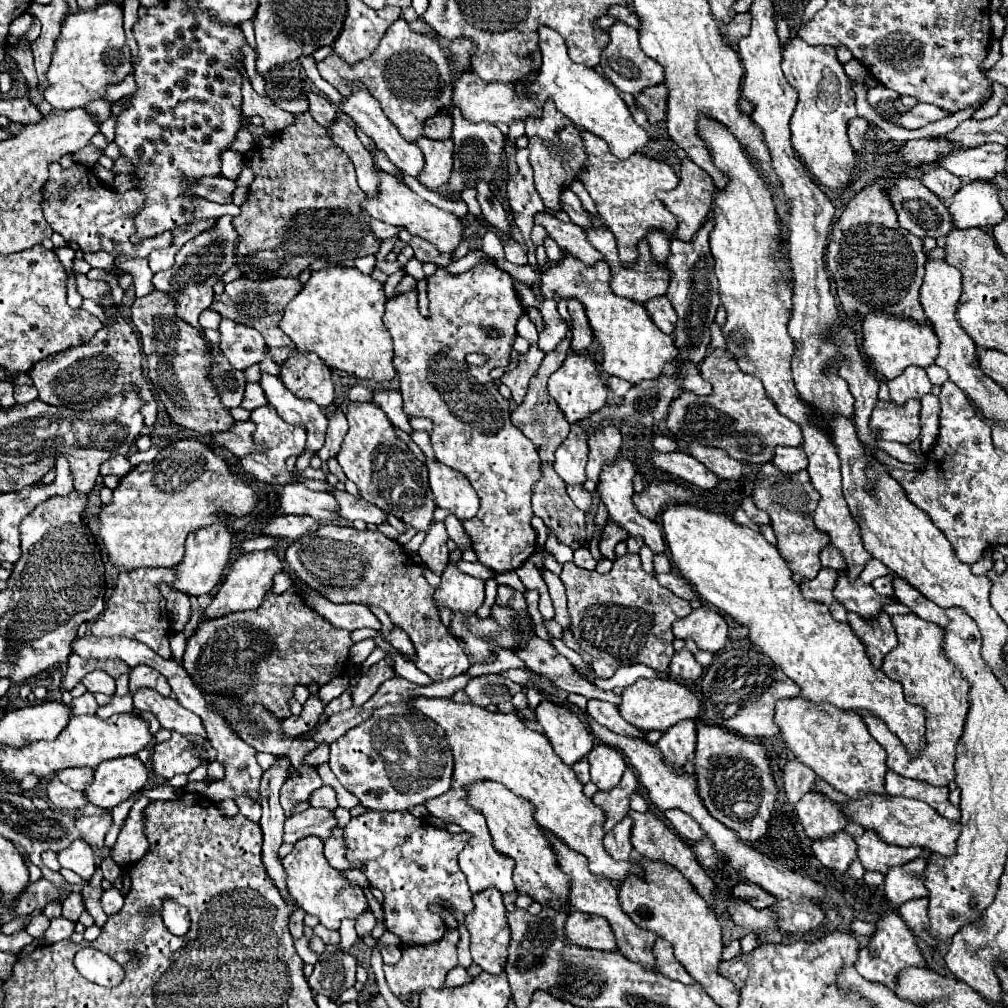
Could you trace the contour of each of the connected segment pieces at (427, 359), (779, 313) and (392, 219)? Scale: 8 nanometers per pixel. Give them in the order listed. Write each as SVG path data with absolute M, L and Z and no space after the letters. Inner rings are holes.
M491 261L479 263L475 269L461 275L449 275L445 269L437 269L437 273L427 279L427 285L429 319L421 317L417 311L417 291L393 297L383 315L385 329L395 343L395 369L401 379L403 411L409 417L431 419L433 429L429 437L437 461L461 471L477 491L481 507L475 517L463 521L463 529L471 539L471 549L477 553L477 559L491 571L505 573L521 567L537 551L537 533L531 527L531 493L541 477L541 461L533 443L529 443L529 439L509 421L509 401L499 393L489 375L495 367L507 367L513 341L517 339L515 323L521 317L523 307L515 293L513 279ZM491 329L497 331L497 337L489 335ZM467 353L487 355L489 361L483 367L473 367L465 361Z
M701 119L699 135L709 145L715 165L729 175L729 185L715 193L713 213L715 229L711 231L711 253L715 259L715 273L719 279L721 303L727 311L727 323L723 325L723 335L727 349L735 355L741 371L759 377L767 395L775 401L777 409L803 425L805 421L817 421L813 409L797 397L791 357L793 339L787 333L787 323L791 319L791 267L789 261L775 261L771 251L779 245L779 221L769 189L761 183L757 169L751 165L743 153L739 141L717 121Z
M379 171L379 177L381 177L379 197L377 199L371 199L371 197L367 199L367 203L363 205L365 213L369 213L373 219L379 219L379 221L385 221L389 225L407 229L411 235L419 235L419 237L431 241L441 253L453 253L459 247L465 227L463 227L463 221L457 215L453 215L449 211L443 211L443 209L431 205L429 201L421 199L407 185L399 183L393 175L389 175L385 171Z

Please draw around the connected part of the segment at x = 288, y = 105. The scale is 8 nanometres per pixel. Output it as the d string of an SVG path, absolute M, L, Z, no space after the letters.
M303 94L300 98L296 100L287 101L285 99L278 99L274 103L281 107L283 110L288 111L292 114L304 113L309 111L308 109L308 99L306 94Z

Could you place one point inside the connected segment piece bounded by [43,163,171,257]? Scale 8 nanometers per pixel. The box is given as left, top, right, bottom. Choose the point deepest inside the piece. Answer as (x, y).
(98, 219)

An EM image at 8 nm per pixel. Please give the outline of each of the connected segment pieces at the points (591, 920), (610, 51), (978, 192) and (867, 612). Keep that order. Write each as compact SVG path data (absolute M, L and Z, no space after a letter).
M573 911L565 921L565 941L569 945L599 949L599 951L615 951L613 931L603 917Z
M617 21L609 31L609 37L611 37L611 43L605 47L603 55L601 55L601 67L605 71L605 75L609 77L609 81L625 91L625 93L631 93L631 95L637 95L641 93L643 89L651 87L651 85L659 85L665 81L665 69L653 61L651 57L647 57L641 47L639 47L639 31Z
M969 181L965 183L949 203L949 213L953 213L953 223L959 229L969 227L989 227L997 225L1007 217L997 189L989 181Z
M847 569L839 571L837 585L833 589L837 601L845 605L847 611L853 611L861 617L877 617L877 613L883 609L885 603L891 603L891 599L879 597L871 585L865 585L861 579L849 581L847 579Z

